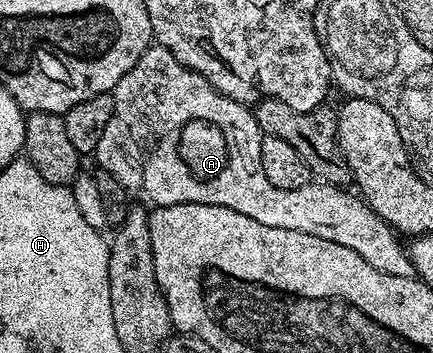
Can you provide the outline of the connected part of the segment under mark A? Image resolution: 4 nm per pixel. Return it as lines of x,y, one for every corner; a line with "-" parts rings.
155,43
149,45
148,50
138,59
138,63
134,63
134,67
130,67
130,71
126,71
126,75
122,75
122,79
116,84
116,88
112,90
111,94
116,104
116,117
135,141
137,147
140,148
140,155
144,159
144,188
142,193
143,196
146,195
153,201
151,203
153,206
206,203
218,207
230,207
230,211
238,211
238,215
250,215
250,219
258,219
258,223
266,223
266,227
286,227
286,231
306,231
306,235
318,235
318,239
330,239
330,243
342,243
342,247
350,247
350,251
358,251
358,255
362,255
362,259
366,259
366,263
370,263
370,267
374,267
378,271
386,271
386,275
413,276
412,260
408,257
405,242
400,242
403,240
392,226
387,225
371,209
368,202
357,196
355,192
352,192
353,194
347,193
349,191
347,188
327,183
309,183
297,189
274,187
274,183
270,183
270,179
266,179
266,171
262,171
262,147
260,146
262,134
256,122
255,112
249,106
239,105
234,99
222,95
202,75
198,75
182,63
178,63
178,59
174,59
174,55
170,55
170,51
166,51
166,47

